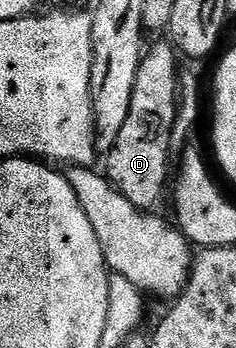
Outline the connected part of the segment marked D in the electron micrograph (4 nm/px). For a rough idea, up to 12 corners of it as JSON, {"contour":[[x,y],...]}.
{"contour":[[173,43],[149,45],[106,179],[143,210],[172,176]]}

